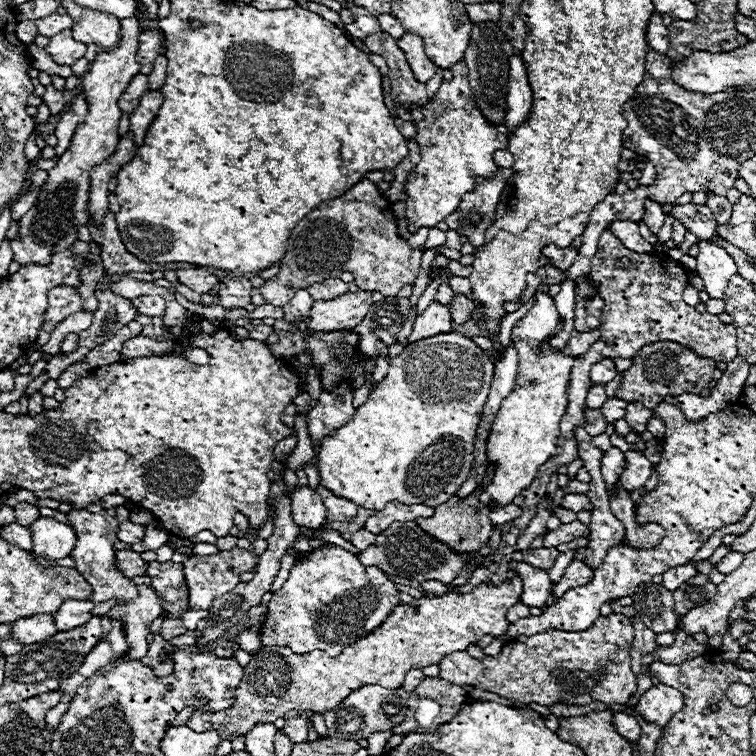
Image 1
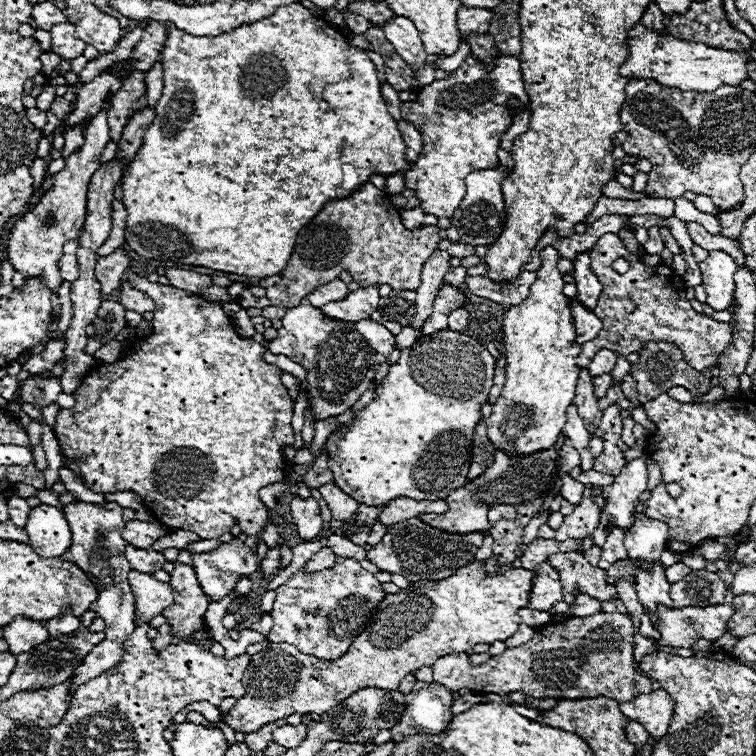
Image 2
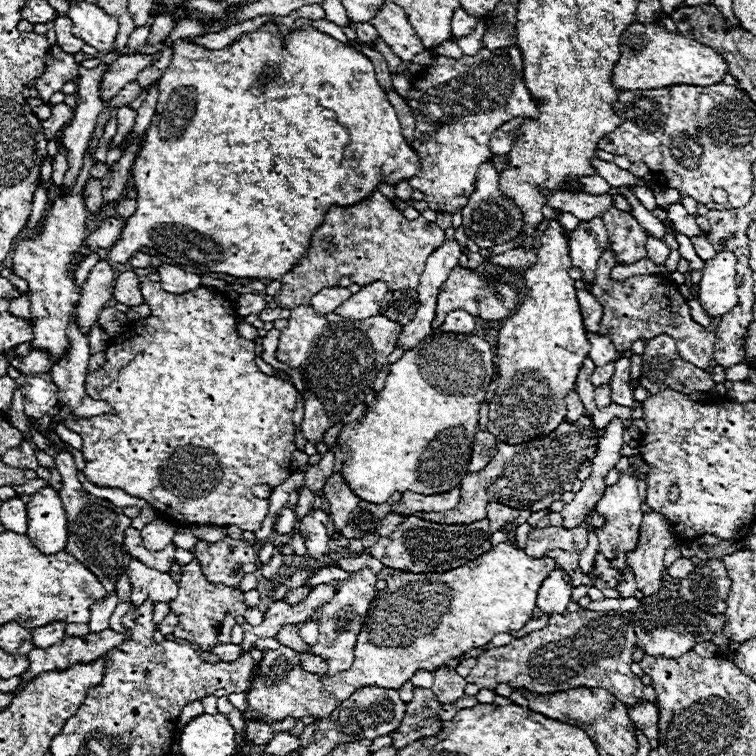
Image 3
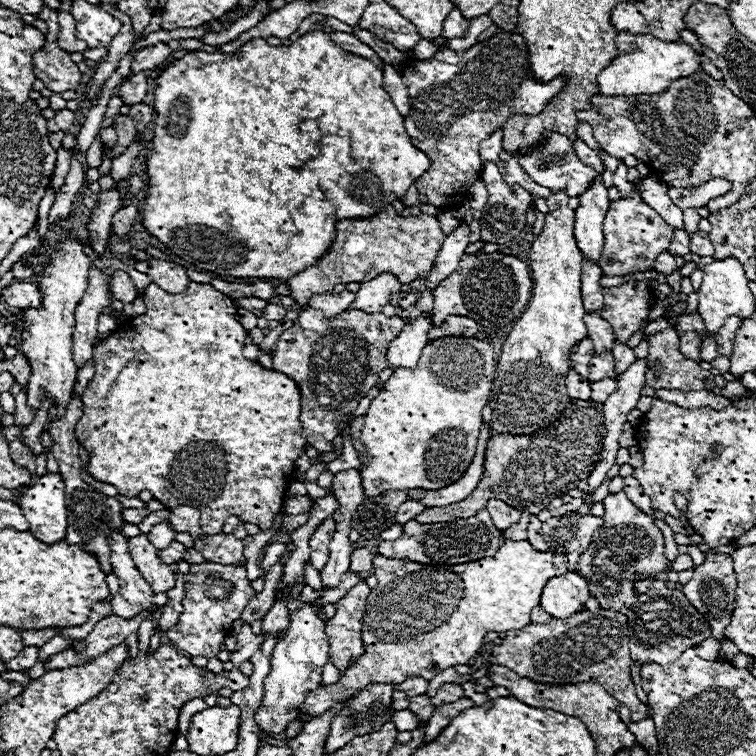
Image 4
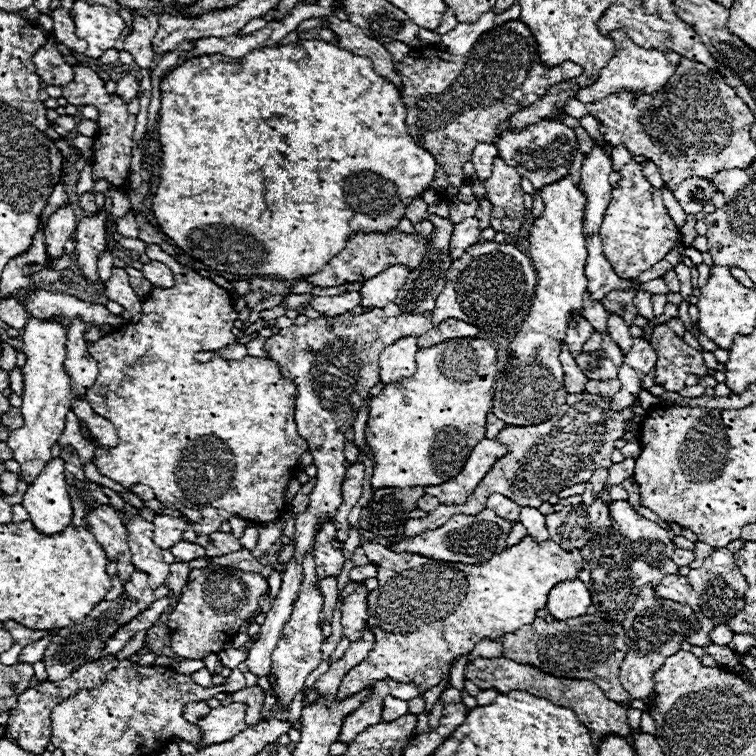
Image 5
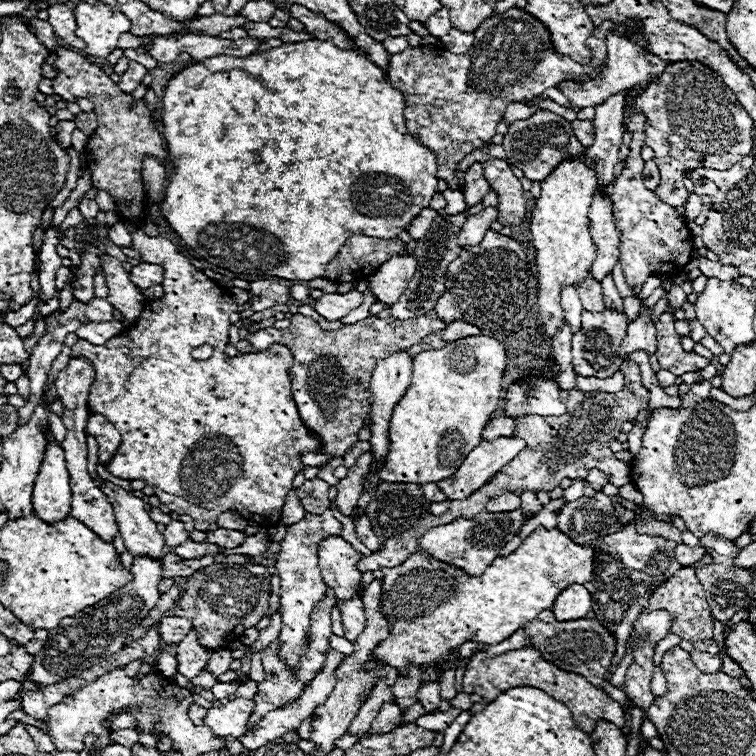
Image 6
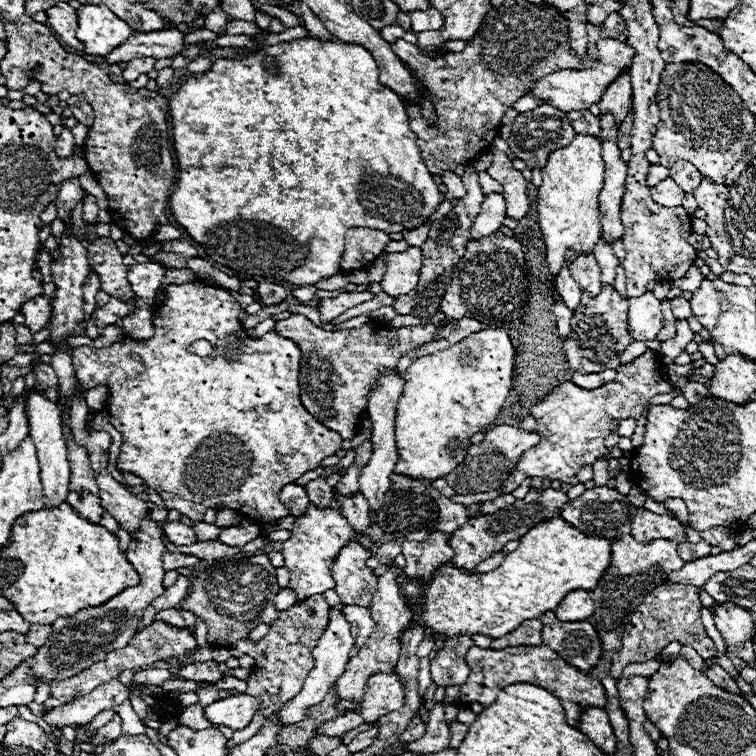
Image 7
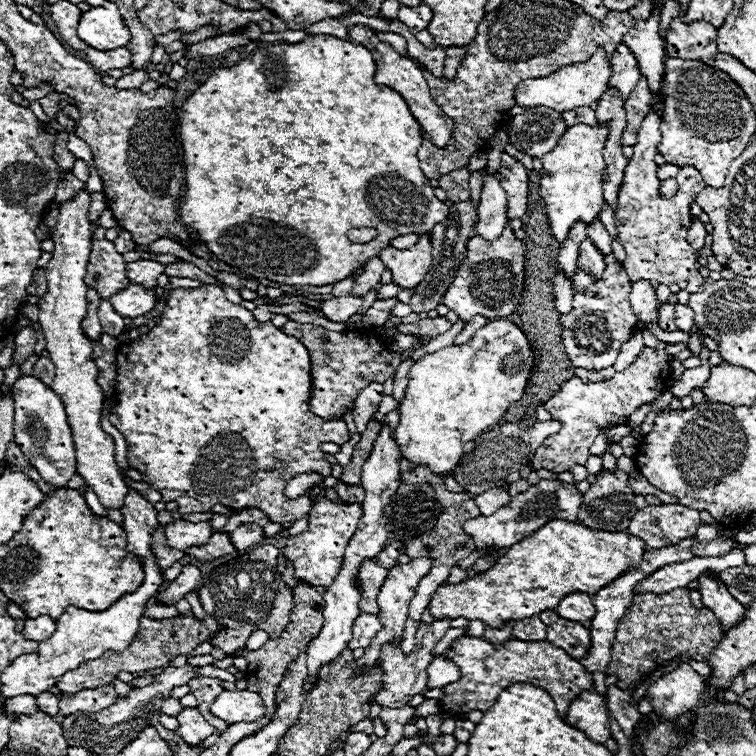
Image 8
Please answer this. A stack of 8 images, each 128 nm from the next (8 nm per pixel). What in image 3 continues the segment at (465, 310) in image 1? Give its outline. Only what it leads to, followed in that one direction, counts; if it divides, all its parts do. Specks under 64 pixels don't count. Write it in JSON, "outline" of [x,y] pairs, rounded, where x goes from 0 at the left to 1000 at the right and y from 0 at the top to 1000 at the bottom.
{"outline":[[[601,410],[590,418],[587,429],[579,434],[579,439],[601,439],[601,442],[622,442],[630,434],[627,418],[611,410]]]}

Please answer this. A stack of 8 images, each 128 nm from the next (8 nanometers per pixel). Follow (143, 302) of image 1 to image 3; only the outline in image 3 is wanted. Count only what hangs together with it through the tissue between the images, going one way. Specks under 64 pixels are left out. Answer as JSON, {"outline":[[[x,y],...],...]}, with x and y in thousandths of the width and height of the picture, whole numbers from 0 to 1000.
{"outline":[[[161,360],[153,365],[151,373],[151,394],[159,402],[167,405],[183,405],[190,399],[188,389],[185,389],[185,378],[183,378],[183,368],[177,360]]]}

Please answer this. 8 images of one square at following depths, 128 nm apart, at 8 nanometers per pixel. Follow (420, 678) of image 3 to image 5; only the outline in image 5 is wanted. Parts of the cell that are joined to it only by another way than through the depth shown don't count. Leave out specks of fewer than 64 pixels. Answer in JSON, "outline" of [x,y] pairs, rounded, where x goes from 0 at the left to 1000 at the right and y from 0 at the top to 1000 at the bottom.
{"outline":[[[511,897],[511,902],[513,902],[513,907],[516,907],[516,913],[519,913],[519,921],[521,923],[532,923],[532,926],[545,926],[545,923],[550,923],[553,921],[553,915],[550,915],[550,910],[548,910],[548,905],[526,905],[526,902],[521,902],[521,899],[516,899],[516,897]]]}

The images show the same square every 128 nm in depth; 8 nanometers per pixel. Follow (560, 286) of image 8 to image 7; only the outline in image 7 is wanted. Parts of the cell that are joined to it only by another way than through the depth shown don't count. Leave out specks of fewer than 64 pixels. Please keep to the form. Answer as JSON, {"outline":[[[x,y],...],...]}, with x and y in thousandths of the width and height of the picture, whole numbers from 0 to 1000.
{"outline":[[[735,386],[735,399],[733,399],[733,418],[735,418],[735,434],[741,447],[749,447],[754,442],[754,421],[757,421],[757,410],[746,402],[743,392]]]}

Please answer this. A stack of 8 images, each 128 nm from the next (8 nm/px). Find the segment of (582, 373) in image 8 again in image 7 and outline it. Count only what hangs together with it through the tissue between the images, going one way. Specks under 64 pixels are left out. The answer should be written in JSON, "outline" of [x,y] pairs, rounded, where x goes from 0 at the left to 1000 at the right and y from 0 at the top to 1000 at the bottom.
{"outline":[[[799,489],[799,492],[791,492],[791,495],[770,495],[770,492],[759,492],[757,495],[757,505],[767,513],[791,513],[794,508],[804,505],[804,503],[812,503],[815,500],[815,489]]]}

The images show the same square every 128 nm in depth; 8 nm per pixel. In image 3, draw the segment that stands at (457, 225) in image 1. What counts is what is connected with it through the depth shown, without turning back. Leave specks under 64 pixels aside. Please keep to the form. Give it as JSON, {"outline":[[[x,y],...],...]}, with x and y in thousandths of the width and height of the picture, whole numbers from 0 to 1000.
{"outline":[[[640,214],[632,225],[632,235],[630,235],[630,254],[619,262],[619,270],[611,278],[611,299],[616,304],[616,312],[624,315],[635,328],[653,328],[659,323],[675,320],[677,315],[683,315],[693,299],[693,288],[688,275],[680,270],[680,265],[675,265],[672,259],[667,259],[659,249],[659,238],[661,230],[656,228],[656,222],[648,214]]]}

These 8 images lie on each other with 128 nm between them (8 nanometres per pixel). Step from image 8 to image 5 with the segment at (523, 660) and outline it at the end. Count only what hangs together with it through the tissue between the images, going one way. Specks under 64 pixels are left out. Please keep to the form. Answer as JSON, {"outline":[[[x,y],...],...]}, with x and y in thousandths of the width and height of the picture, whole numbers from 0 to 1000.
{"outline":[[[630,870],[627,876],[622,876],[616,881],[616,899],[622,899],[624,905],[630,905],[635,913],[656,913],[656,915],[675,915],[675,913],[696,913],[696,915],[704,915],[706,921],[714,921],[714,923],[722,923],[722,926],[730,926],[733,931],[741,931],[746,937],[754,937],[762,942],[765,952],[783,968],[783,971],[791,971],[791,979],[786,979],[786,984],[791,987],[791,981],[802,974],[802,971],[815,971],[815,974],[831,974],[833,971],[833,960],[828,955],[828,939],[817,931],[817,929],[810,929],[799,921],[799,915],[783,902],[783,899],[757,899],[757,897],[735,897],[730,892],[722,892],[701,878],[685,878],[680,873],[672,873],[672,870]]]}

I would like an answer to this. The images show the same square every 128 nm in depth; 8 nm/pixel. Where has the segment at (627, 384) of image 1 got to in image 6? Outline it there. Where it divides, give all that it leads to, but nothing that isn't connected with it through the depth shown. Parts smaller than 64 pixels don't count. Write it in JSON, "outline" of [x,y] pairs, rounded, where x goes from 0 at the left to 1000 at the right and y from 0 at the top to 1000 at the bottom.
{"outline":[[[878,413],[868,429],[870,434],[870,479],[876,487],[886,489],[894,497],[902,497],[907,492],[918,492],[926,489],[931,484],[937,484],[937,474],[929,474],[918,466],[905,466],[902,455],[899,455],[899,444],[892,437],[892,423],[889,415]]]}

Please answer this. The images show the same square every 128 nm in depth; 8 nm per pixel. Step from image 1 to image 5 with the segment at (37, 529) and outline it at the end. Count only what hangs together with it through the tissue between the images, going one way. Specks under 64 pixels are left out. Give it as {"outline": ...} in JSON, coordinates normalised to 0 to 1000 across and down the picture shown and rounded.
{"outline":[[[69,606],[34,648],[29,669],[53,704],[74,706],[93,693],[95,664],[87,643],[85,608]]]}

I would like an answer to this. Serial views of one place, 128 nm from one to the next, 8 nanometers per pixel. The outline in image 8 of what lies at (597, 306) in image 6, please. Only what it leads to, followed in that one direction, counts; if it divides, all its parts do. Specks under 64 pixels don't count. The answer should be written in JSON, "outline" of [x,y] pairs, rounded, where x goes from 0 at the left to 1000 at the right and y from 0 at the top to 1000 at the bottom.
{"outline":[[[775,315],[770,323],[767,323],[767,336],[765,336],[765,347],[762,352],[767,357],[775,357],[775,360],[783,360],[786,365],[794,365],[802,354],[799,349],[799,341],[794,336],[794,331],[786,325],[786,320],[780,315]]]}

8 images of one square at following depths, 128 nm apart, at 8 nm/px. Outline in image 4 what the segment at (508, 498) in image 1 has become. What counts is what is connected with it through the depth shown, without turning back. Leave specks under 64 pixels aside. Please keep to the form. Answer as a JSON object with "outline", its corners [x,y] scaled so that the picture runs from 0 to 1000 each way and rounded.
{"outline":[[[735,251],[722,262],[728,280],[722,283],[722,296],[714,312],[704,320],[704,328],[698,336],[706,381],[704,381],[704,394],[701,394],[701,402],[696,405],[696,413],[685,421],[683,431],[672,442],[664,458],[664,468],[659,474],[659,489],[656,489],[656,503],[651,511],[651,532],[648,532],[648,540],[651,540],[648,566],[653,571],[704,574],[714,566],[722,566],[733,556],[738,556],[743,542],[751,534],[749,511],[738,505],[746,505],[749,489],[754,487],[751,468],[754,468],[757,455],[775,444],[775,429],[770,426],[775,418],[775,410],[770,402],[770,384],[767,384],[772,339],[759,315],[759,278],[751,272],[751,265],[754,259],[749,257],[749,251]]]}

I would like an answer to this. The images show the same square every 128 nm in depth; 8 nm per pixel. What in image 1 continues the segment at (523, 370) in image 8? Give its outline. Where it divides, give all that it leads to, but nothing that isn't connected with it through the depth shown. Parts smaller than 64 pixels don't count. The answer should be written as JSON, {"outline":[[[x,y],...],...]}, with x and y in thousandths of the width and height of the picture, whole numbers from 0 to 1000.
{"outline":[[[593,439],[593,442],[577,442],[571,447],[561,447],[553,450],[548,455],[540,455],[519,479],[513,487],[513,495],[508,500],[508,505],[503,505],[497,511],[497,516],[492,516],[487,521],[487,529],[471,542],[468,553],[439,569],[434,577],[426,579],[423,593],[421,593],[421,624],[423,624],[423,640],[431,643],[434,648],[439,648],[444,656],[455,656],[458,661],[466,661],[474,669],[481,672],[492,672],[492,675],[503,675],[508,672],[513,664],[519,661],[529,661],[532,667],[566,667],[566,669],[582,669],[587,667],[593,659],[598,659],[608,643],[616,638],[619,624],[624,619],[627,611],[627,582],[630,582],[630,566],[635,561],[638,553],[638,540],[643,534],[648,511],[651,511],[651,500],[653,500],[653,481],[646,471],[646,466],[640,466],[635,458],[630,458],[622,447],[606,442],[606,439]]]}

